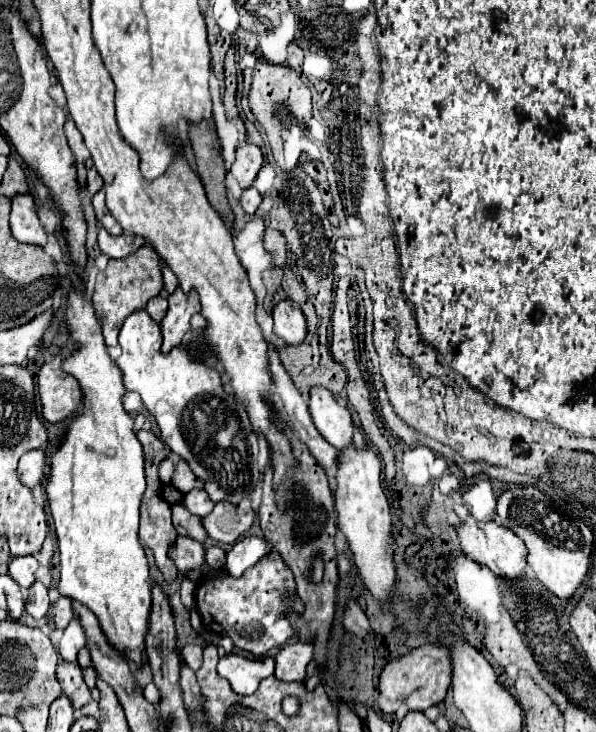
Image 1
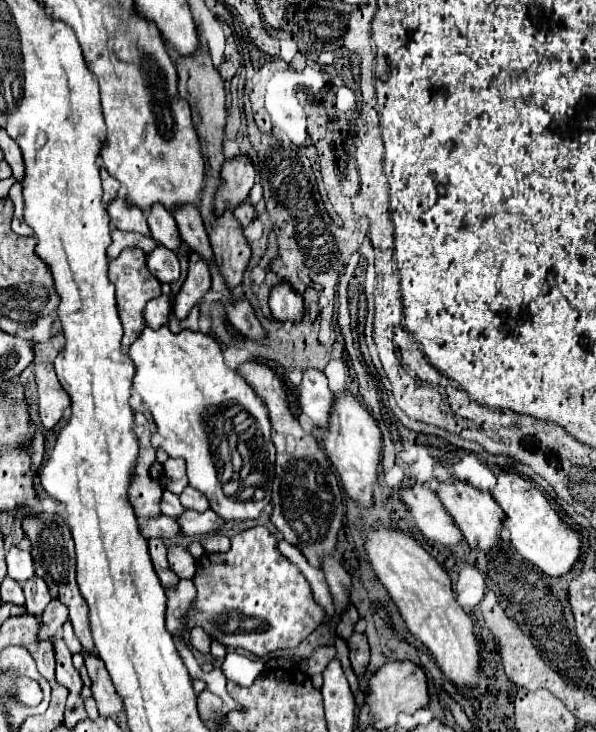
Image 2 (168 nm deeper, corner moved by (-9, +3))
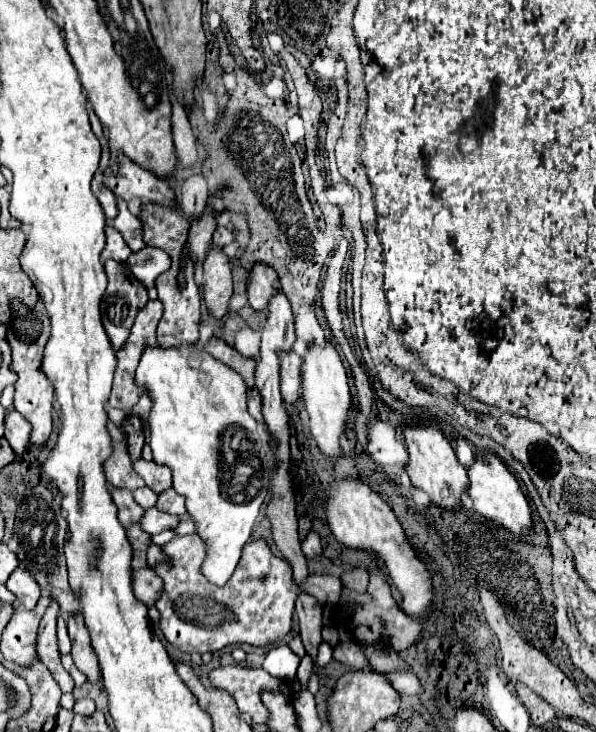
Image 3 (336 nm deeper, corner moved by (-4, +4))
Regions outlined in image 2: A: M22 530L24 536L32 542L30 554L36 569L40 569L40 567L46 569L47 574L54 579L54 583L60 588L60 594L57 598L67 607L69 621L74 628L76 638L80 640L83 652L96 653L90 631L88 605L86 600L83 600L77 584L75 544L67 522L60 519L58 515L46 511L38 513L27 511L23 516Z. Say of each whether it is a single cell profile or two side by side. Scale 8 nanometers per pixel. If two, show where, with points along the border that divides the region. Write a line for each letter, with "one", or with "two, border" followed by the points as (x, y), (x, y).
A: one

